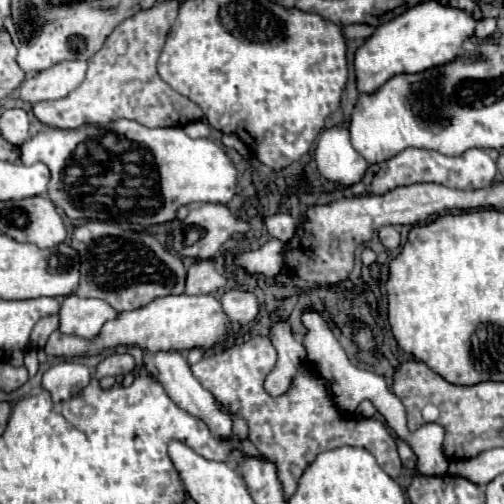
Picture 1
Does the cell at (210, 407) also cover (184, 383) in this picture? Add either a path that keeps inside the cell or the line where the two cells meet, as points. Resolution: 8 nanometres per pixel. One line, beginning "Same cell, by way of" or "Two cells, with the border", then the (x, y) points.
Same cell, by way of (196, 396)

